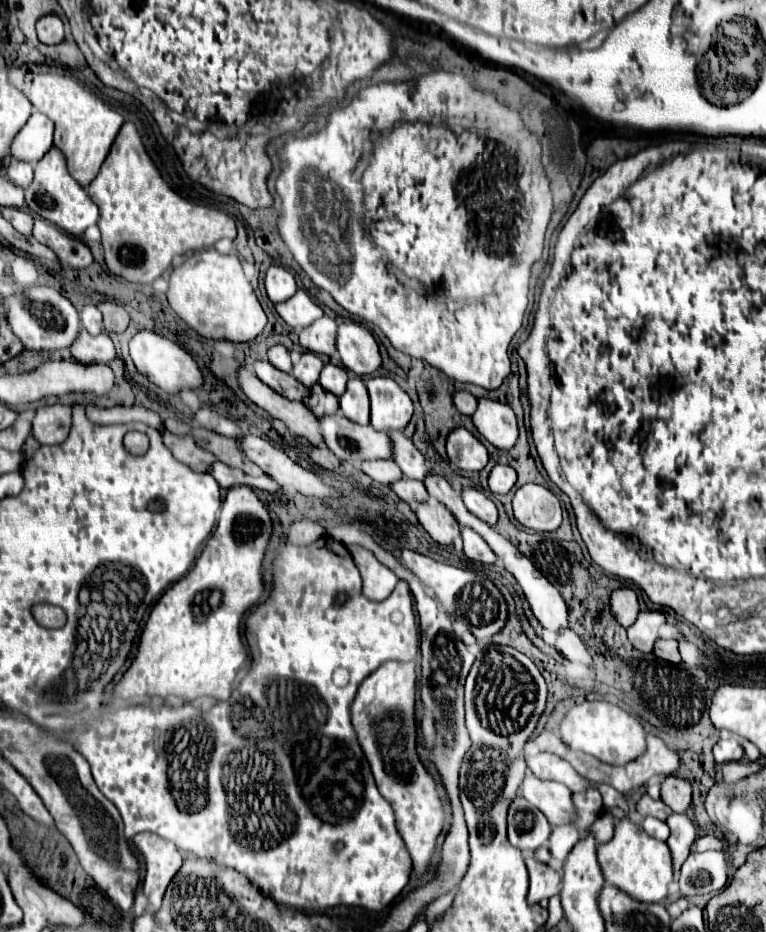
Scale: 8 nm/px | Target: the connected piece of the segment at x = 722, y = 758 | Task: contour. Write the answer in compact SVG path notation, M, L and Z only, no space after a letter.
M721 739L713 747L713 755L717 763L729 763L729 761L741 761L745 757L745 751L737 739Z

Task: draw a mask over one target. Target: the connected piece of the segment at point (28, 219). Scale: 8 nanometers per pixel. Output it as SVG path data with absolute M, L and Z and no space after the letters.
M5 207L1 211L1 215L23 235L31 235L31 229L33 229L33 217L25 211L19 211L19 209L13 209L13 207Z

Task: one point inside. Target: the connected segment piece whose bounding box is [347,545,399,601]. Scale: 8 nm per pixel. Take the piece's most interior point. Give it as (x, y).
(378, 581)

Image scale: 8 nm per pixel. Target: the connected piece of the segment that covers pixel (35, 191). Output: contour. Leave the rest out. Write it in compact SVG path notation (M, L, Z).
M55 147L49 149L39 163L35 163L35 177L31 185L25 189L25 203L33 215L55 223L57 227L61 227L63 231L75 237L81 237L85 229L95 225L99 219L97 205L91 201L87 191L69 175L65 157Z

